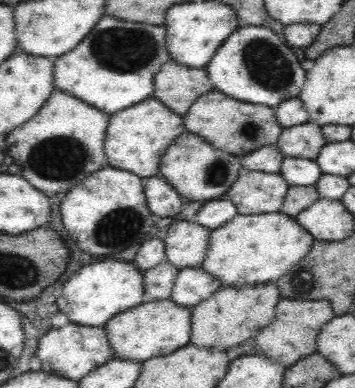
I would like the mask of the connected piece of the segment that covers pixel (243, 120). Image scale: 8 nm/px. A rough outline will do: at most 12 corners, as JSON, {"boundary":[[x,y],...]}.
{"boundary":[[216,89],[182,119],[186,131],[237,157],[276,144],[274,108]]}

